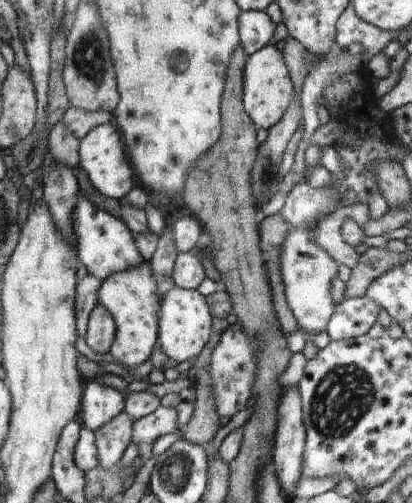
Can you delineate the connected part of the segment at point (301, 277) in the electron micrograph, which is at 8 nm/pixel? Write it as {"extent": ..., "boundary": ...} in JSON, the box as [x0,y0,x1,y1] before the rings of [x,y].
{"extent":[280,216,338,334],"boundary":[[[322,216],[310,228],[290,228],[286,240],[280,246],[280,274],[284,282],[286,302],[296,317],[297,326],[310,334],[320,334],[326,330],[334,316],[335,304],[331,297],[332,278],[338,276],[338,264],[328,252],[316,244],[318,224],[328,218]]]}

